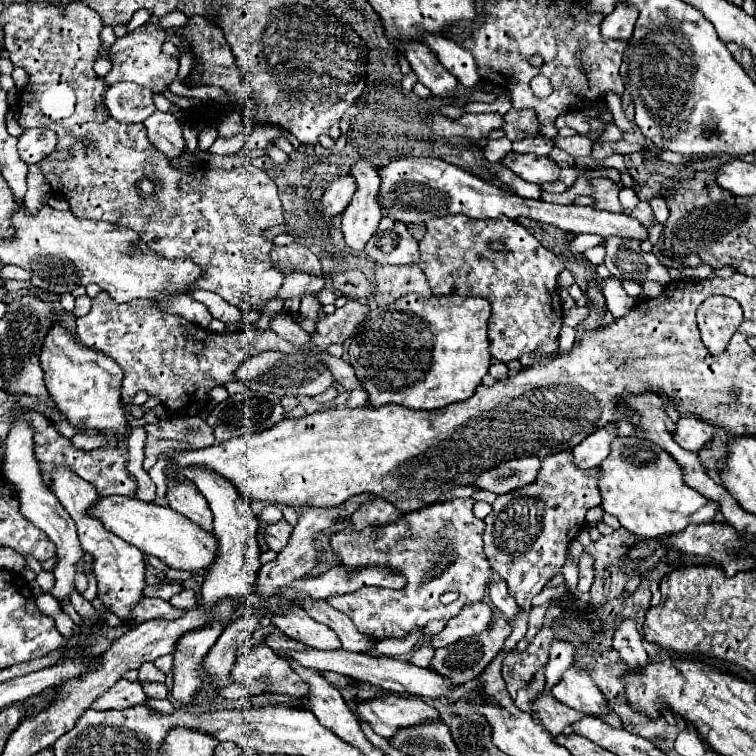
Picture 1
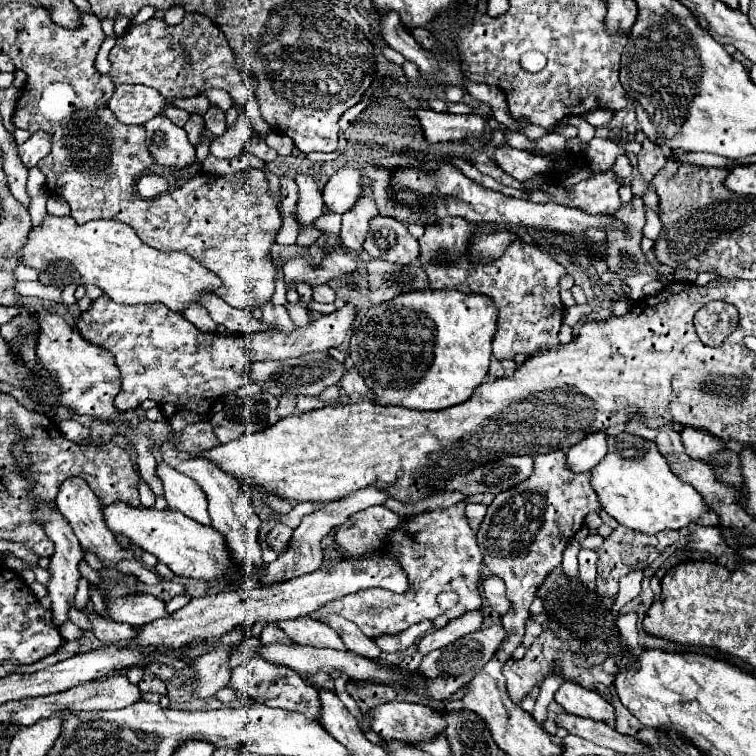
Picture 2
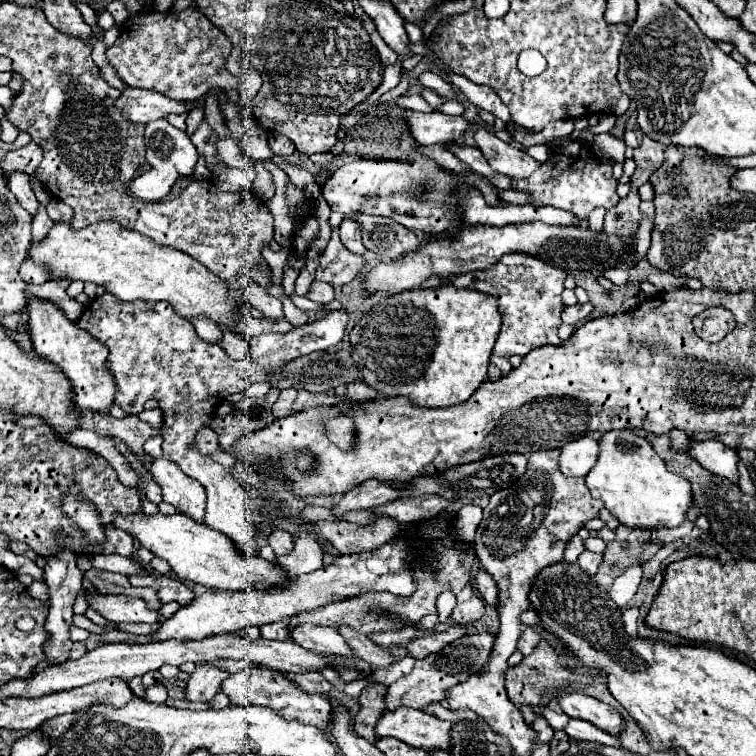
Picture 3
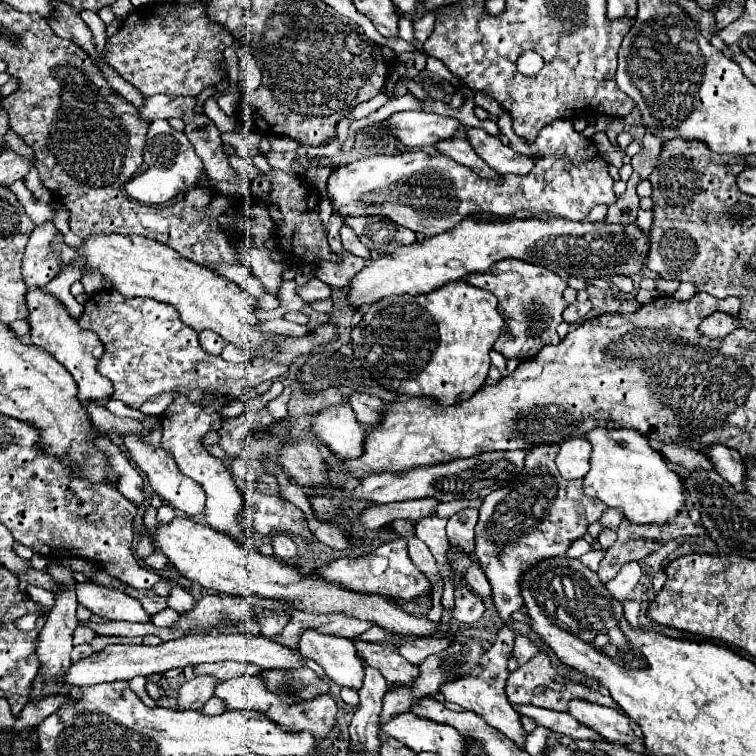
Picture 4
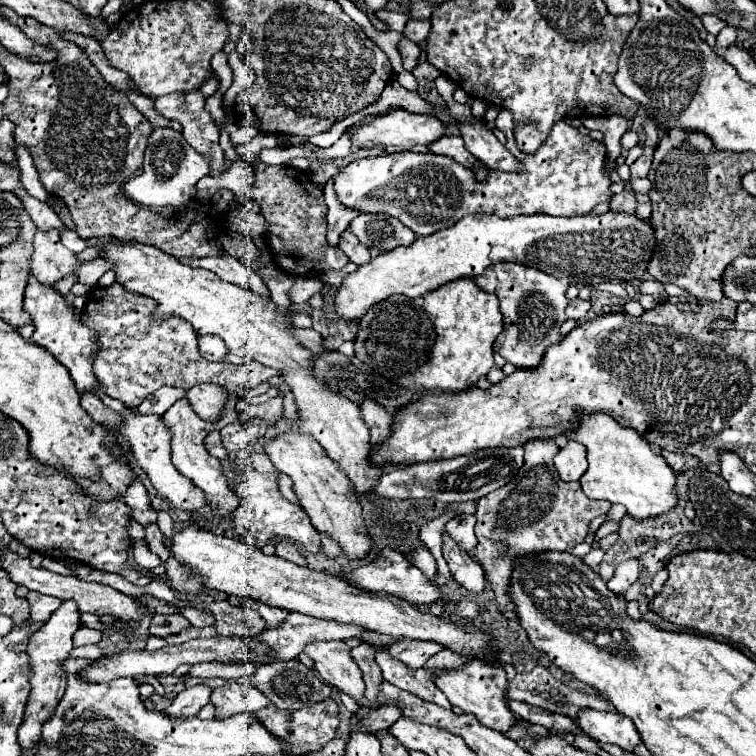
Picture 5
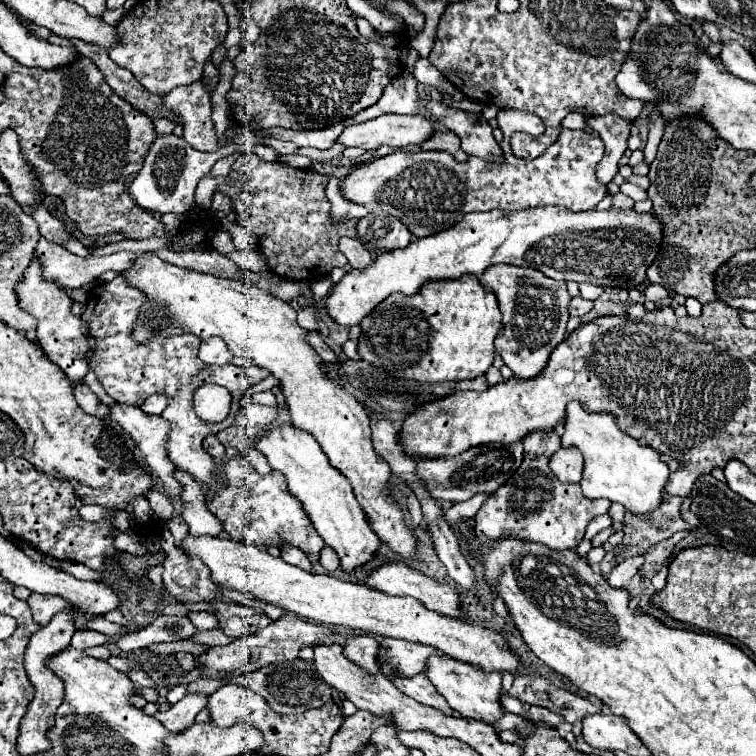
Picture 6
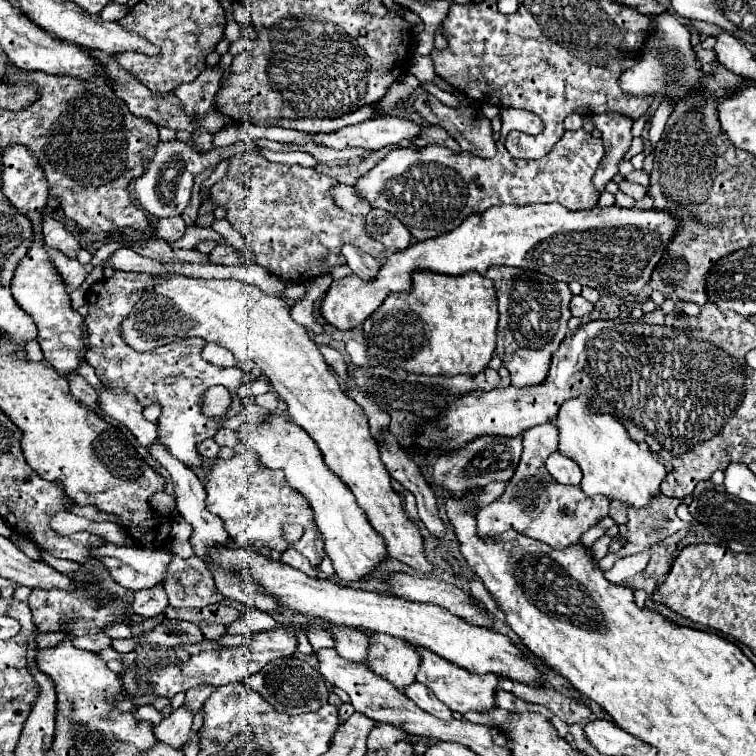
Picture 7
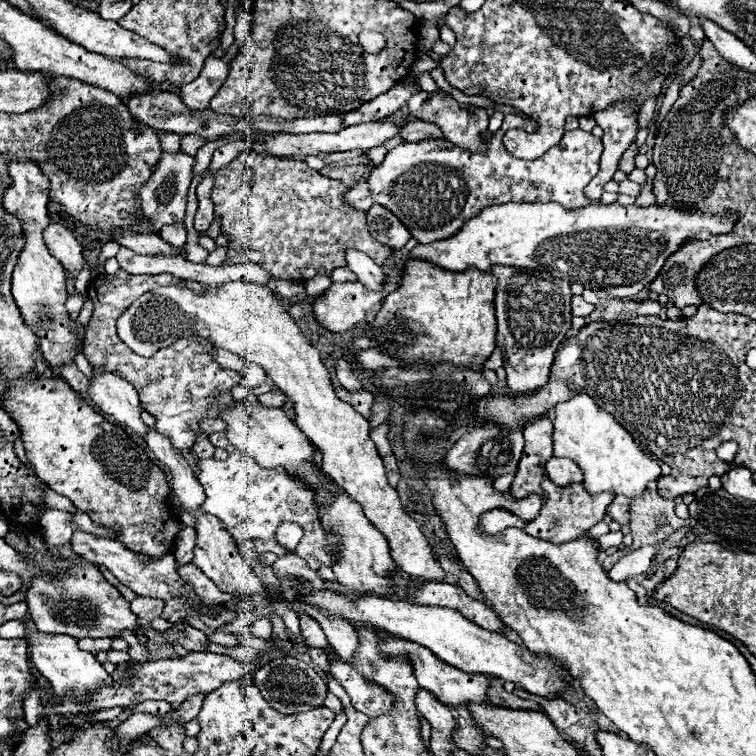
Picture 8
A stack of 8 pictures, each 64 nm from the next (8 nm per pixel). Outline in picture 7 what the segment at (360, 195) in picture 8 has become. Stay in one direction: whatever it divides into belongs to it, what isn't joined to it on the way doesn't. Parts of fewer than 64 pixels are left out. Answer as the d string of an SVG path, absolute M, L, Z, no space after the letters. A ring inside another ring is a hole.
M336 184L332 190L330 190L336 206L340 206L342 210L350 212L350 214L360 214L360 216L366 216L370 212L370 206L358 198L352 190L352 186L346 186L346 184Z

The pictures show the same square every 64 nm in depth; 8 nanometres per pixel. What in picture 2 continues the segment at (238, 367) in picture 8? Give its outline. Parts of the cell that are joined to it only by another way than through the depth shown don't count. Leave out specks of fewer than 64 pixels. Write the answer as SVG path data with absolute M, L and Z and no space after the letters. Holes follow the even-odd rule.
M188 304L188 308L184 308L184 318L190 320L198 330L208 333L216 333L216 324L211 321L206 309L202 304Z

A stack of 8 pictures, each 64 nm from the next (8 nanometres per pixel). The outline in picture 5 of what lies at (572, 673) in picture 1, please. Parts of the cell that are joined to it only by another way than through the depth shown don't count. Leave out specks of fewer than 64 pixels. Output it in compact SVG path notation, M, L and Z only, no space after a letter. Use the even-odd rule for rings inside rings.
M580 710L576 718L578 726L594 740L602 744L618 744L620 748L632 752L640 742L640 734L632 720L620 712L604 710Z

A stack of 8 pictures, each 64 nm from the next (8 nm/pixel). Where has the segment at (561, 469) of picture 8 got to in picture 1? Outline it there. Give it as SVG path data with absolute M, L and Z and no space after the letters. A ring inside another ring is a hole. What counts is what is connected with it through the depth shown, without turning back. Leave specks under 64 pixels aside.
M598 428L592 432L586 440L582 440L578 446L572 448L574 462L580 468L596 468L600 466L608 454L610 454L610 444L616 438L608 428Z

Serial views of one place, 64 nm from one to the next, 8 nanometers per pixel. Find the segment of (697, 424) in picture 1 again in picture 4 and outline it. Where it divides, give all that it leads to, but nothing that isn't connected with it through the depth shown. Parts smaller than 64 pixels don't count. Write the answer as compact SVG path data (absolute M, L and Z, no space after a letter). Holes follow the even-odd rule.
M720 444L708 446L708 448L704 448L704 452L706 452L706 458L712 462L714 470L724 480L728 480L738 492L744 492L742 476L746 474L746 466L742 462L740 452L736 452L732 448L726 448L726 446L720 446Z

